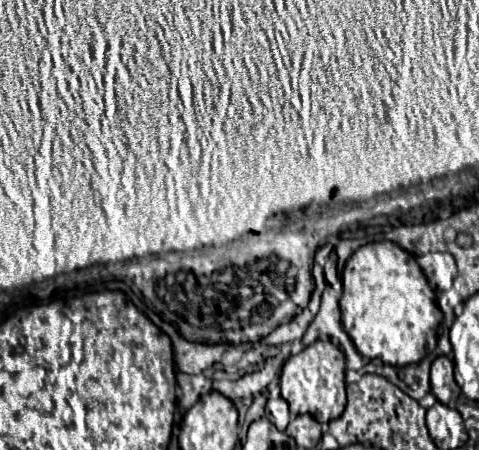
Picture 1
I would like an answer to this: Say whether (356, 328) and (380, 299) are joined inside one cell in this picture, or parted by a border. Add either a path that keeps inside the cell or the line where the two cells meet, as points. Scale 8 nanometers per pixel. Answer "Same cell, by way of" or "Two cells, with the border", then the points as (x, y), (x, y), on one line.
Same cell, by way of (369, 317)

